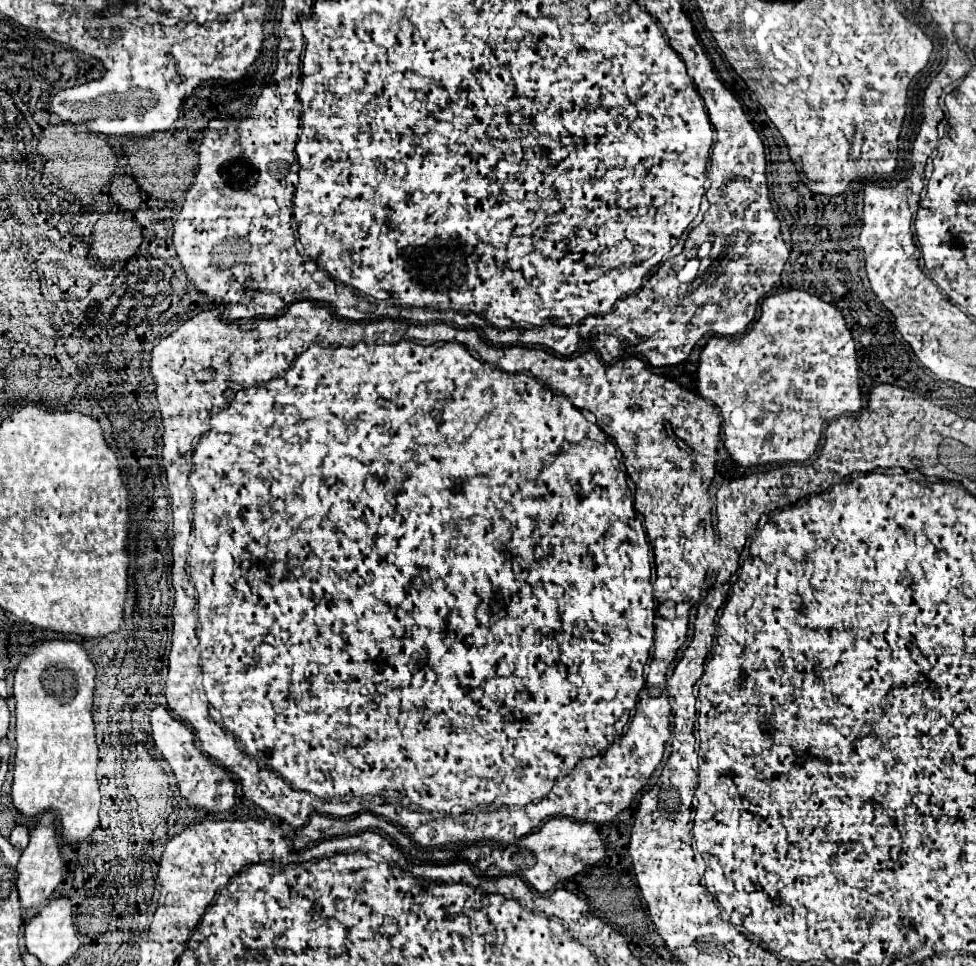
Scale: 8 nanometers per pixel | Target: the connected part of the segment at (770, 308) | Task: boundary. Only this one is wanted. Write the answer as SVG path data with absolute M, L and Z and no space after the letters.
M806 291L768 295L760 305L760 319L740 337L712 337L700 351L696 376L698 393L720 407L724 417L724 447L740 467L808 461L822 435L822 427L844 413L862 409L858 385L856 343L842 313Z

